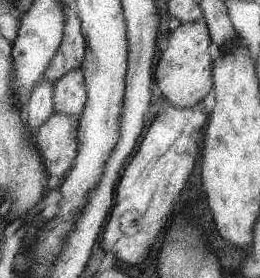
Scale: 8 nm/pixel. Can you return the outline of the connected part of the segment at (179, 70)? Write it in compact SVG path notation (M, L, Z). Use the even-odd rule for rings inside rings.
M181 23L170 32L168 47L158 60L154 76L154 87L160 97L165 98L173 107L192 108L202 102L212 90L212 56L210 56L210 34L206 23Z

